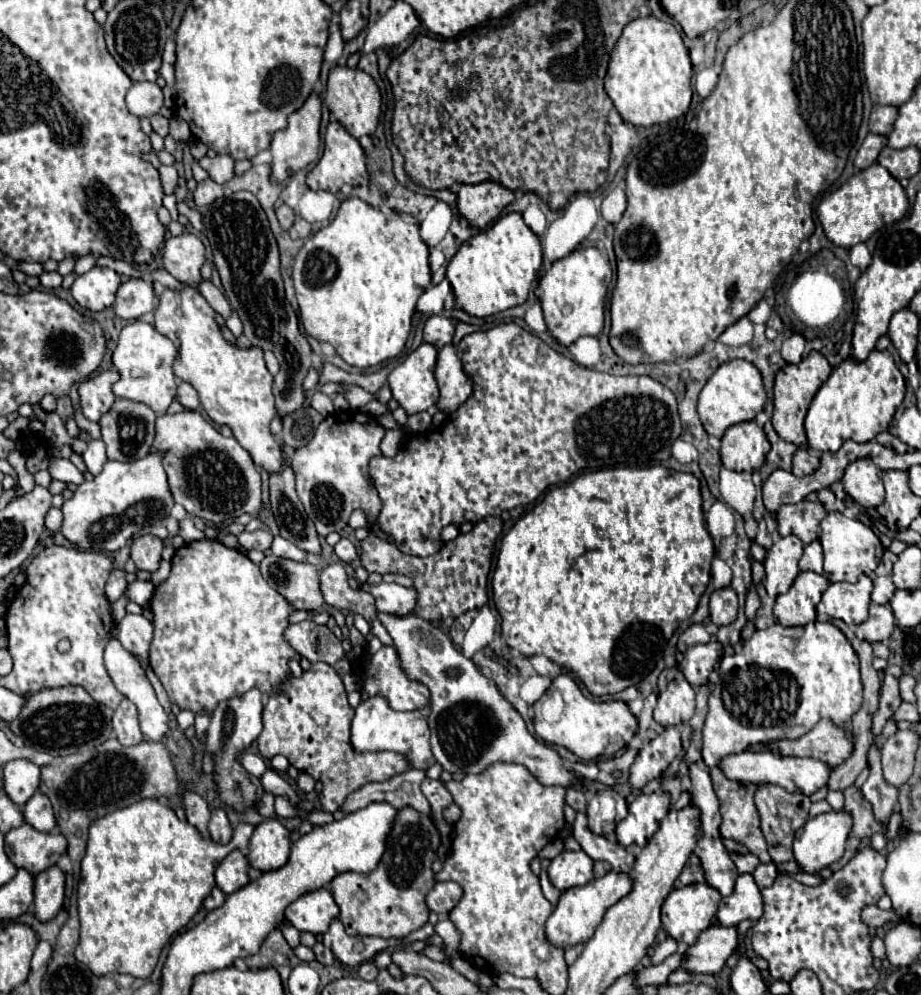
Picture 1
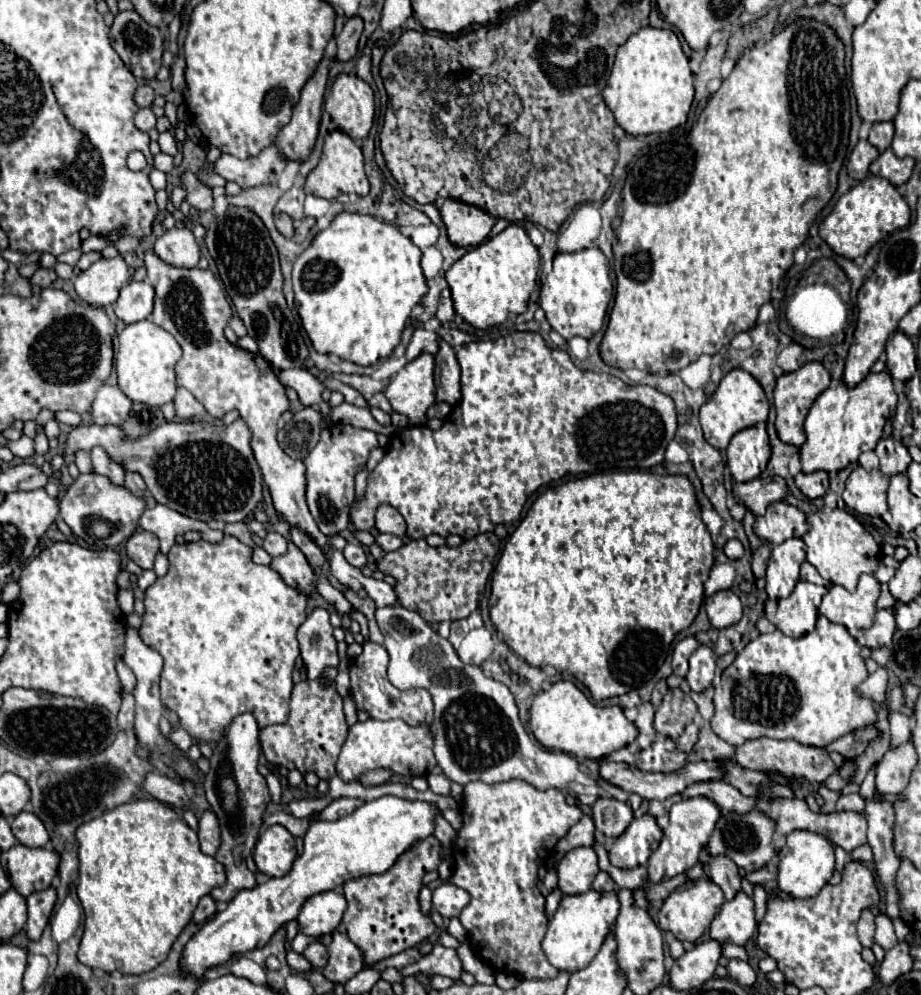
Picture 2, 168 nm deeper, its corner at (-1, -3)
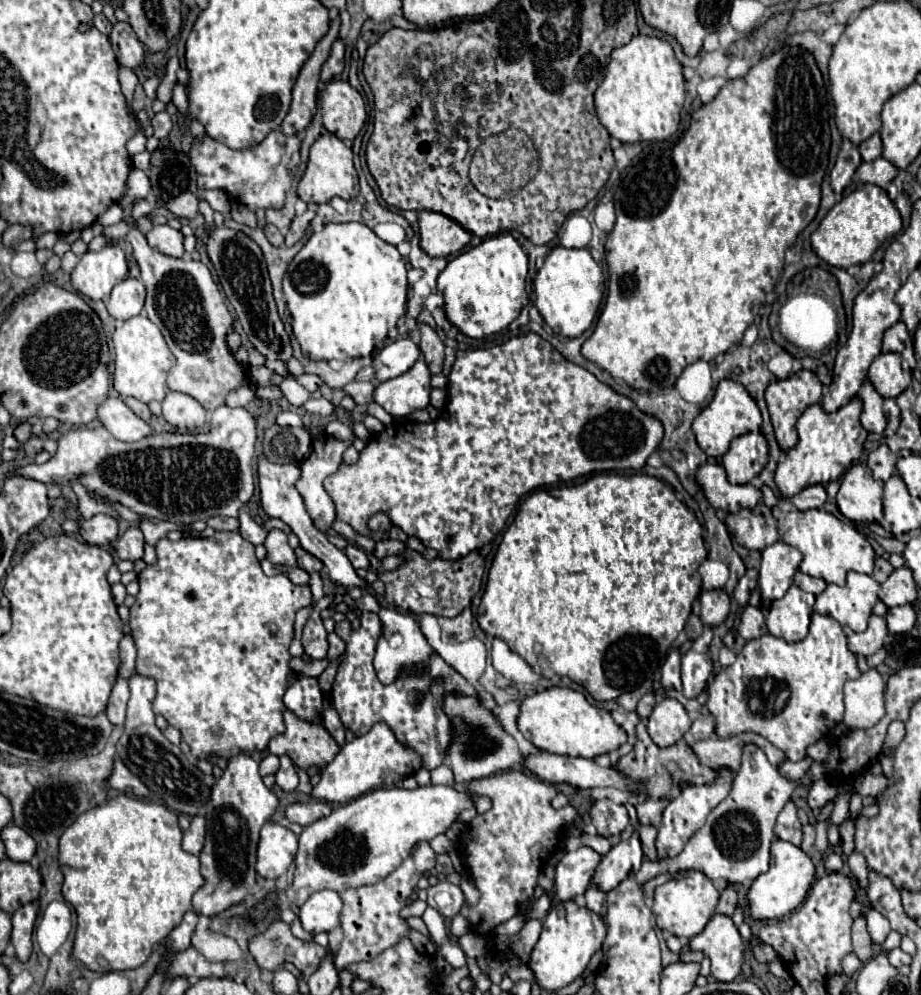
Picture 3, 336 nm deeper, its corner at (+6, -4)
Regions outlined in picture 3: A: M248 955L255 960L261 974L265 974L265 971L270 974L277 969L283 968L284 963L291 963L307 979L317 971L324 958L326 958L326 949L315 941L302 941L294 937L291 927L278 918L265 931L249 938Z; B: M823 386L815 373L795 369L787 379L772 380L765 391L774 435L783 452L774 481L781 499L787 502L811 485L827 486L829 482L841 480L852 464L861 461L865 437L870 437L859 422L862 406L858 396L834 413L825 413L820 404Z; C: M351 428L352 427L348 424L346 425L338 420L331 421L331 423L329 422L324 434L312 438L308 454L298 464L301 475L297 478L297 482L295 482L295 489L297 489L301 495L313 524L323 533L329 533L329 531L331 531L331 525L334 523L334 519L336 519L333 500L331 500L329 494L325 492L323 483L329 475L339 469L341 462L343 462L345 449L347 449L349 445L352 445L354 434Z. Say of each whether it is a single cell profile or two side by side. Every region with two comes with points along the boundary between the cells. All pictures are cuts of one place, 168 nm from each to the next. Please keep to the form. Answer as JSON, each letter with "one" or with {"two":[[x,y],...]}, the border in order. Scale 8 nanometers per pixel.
{"A":"one","B":{"two":[[819,403],[811,404],[798,417],[795,424],[797,441],[783,453]]},"C":{"two":[[324,434],[330,434],[339,440],[346,440],[349,437],[352,439]]}}

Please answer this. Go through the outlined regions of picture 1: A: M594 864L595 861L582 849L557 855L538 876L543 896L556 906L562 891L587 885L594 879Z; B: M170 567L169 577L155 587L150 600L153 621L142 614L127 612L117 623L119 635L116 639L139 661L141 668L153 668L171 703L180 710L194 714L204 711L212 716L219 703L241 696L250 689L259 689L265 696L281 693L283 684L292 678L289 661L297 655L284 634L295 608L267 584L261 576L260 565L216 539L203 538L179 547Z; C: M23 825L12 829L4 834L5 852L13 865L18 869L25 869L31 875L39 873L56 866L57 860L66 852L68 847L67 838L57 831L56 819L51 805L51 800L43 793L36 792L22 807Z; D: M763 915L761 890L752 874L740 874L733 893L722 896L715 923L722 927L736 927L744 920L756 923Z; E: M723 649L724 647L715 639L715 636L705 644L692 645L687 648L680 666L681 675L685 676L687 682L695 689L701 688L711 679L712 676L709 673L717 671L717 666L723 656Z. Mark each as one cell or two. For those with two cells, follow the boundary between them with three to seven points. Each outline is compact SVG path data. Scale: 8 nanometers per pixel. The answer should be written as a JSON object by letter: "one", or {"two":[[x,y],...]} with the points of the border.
{"A":{"two":[[546,867],[549,880],[561,891]]},"B":{"two":[[151,621],[153,636],[149,648],[150,665]]},"C":{"two":[[24,822],[43,832],[56,830]]},"D":"one","E":"one"}

